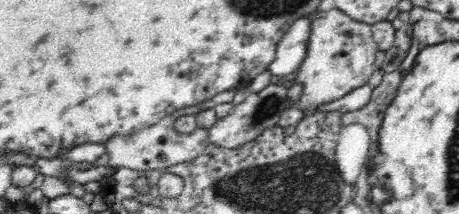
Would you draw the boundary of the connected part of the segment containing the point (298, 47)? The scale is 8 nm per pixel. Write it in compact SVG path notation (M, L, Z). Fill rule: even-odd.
M297 19L291 23L287 33L277 44L275 59L269 65L269 71L279 77L297 71L307 55L307 45L311 38L311 19Z

